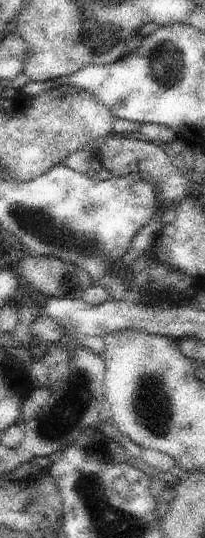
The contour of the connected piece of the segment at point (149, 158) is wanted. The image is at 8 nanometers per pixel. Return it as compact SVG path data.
M112 133L108 139L98 148L94 150L95 155L99 157L112 177L126 177L128 170L135 164L138 171L142 174L150 174L157 184L157 191L160 191L160 198L164 207L179 204L188 194L188 170L180 169L172 163L169 157L158 144L149 141L142 141L134 138L125 138L118 133Z

